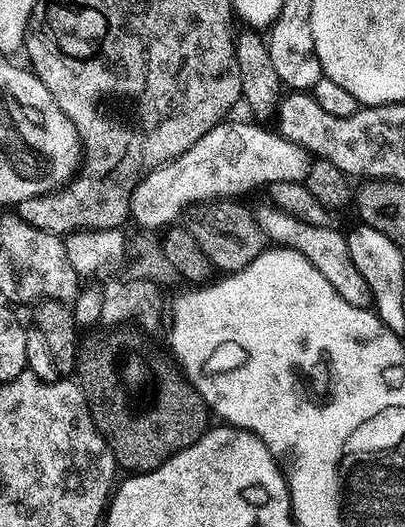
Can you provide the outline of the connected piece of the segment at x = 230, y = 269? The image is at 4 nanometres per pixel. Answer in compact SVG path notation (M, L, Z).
M220 199L218 202L207 202L192 209L193 220L189 229L198 244L214 267L230 274L243 271L252 264L268 247L267 233L258 217L234 199Z

